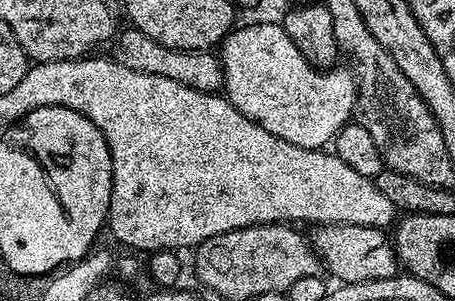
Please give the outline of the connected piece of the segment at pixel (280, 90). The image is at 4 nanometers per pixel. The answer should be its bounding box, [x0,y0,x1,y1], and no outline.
[219,23,357,149]

